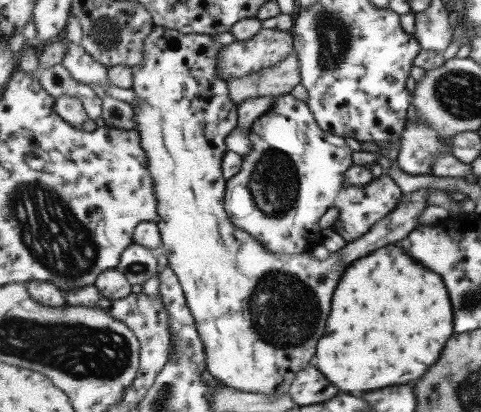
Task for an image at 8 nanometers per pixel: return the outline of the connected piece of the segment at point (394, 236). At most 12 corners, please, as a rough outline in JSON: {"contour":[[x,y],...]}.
{"contour":[[156,25],[133,108],[162,250],[209,372],[288,393],[344,268],[431,188],[327,259],[225,209],[224,45]]}

